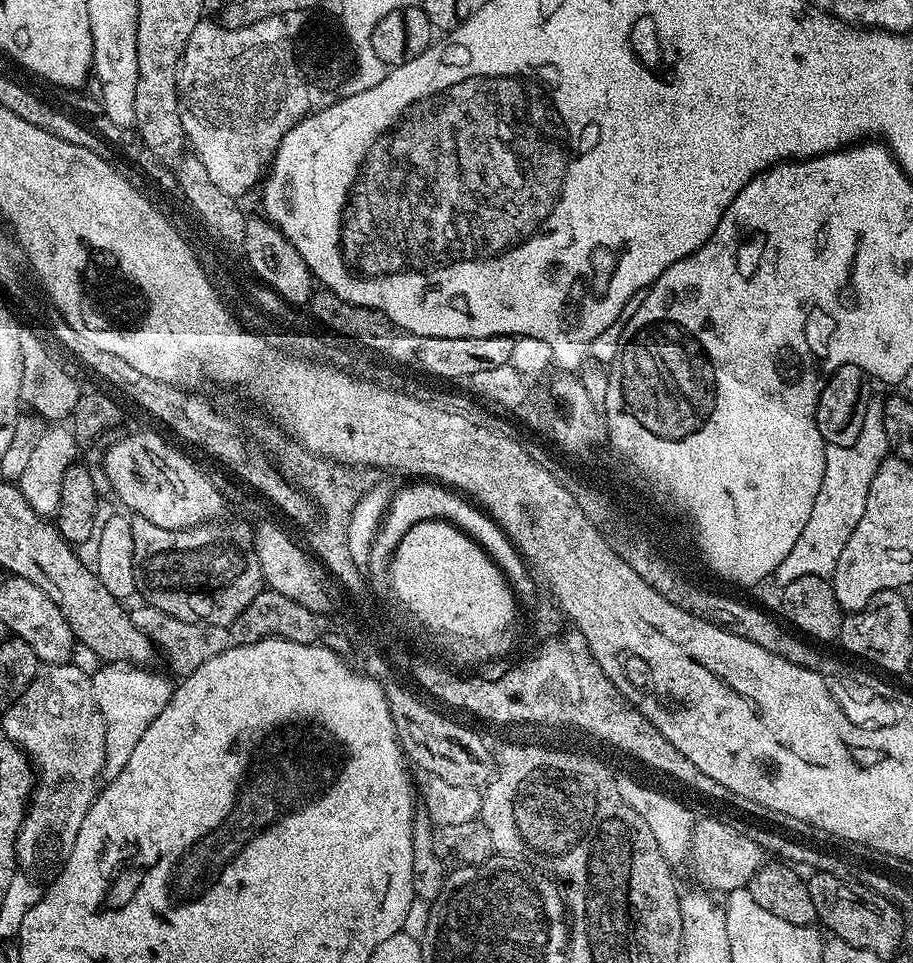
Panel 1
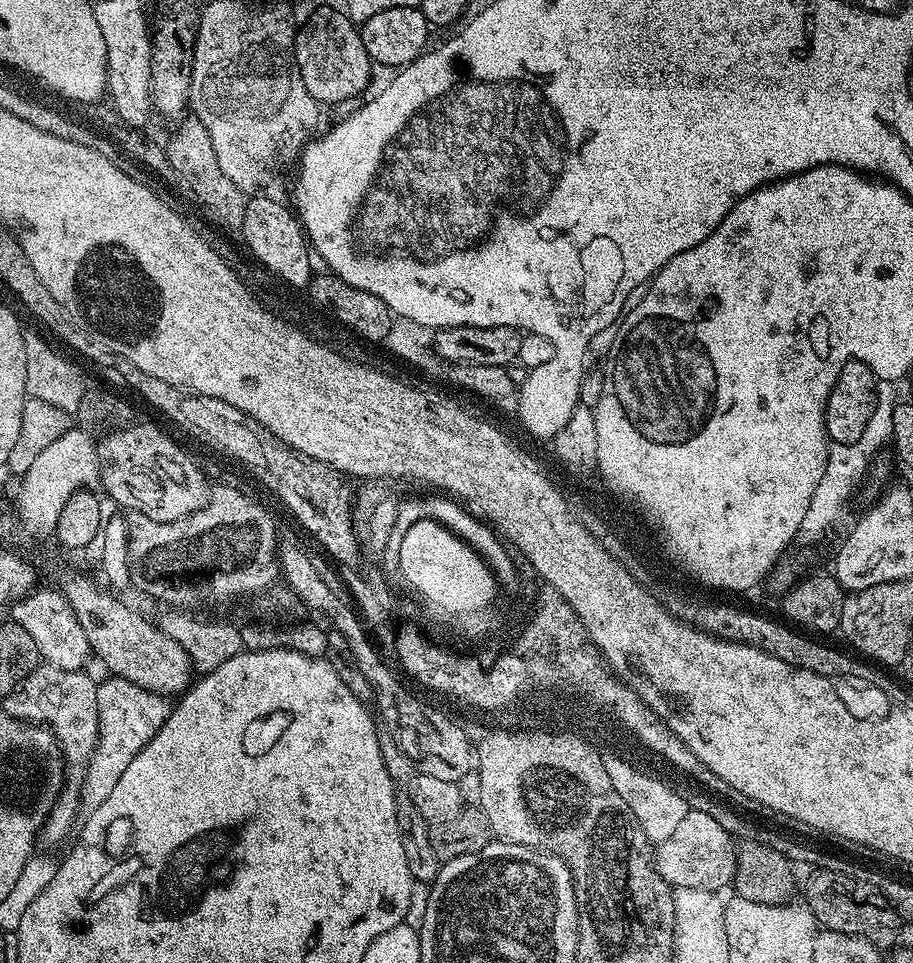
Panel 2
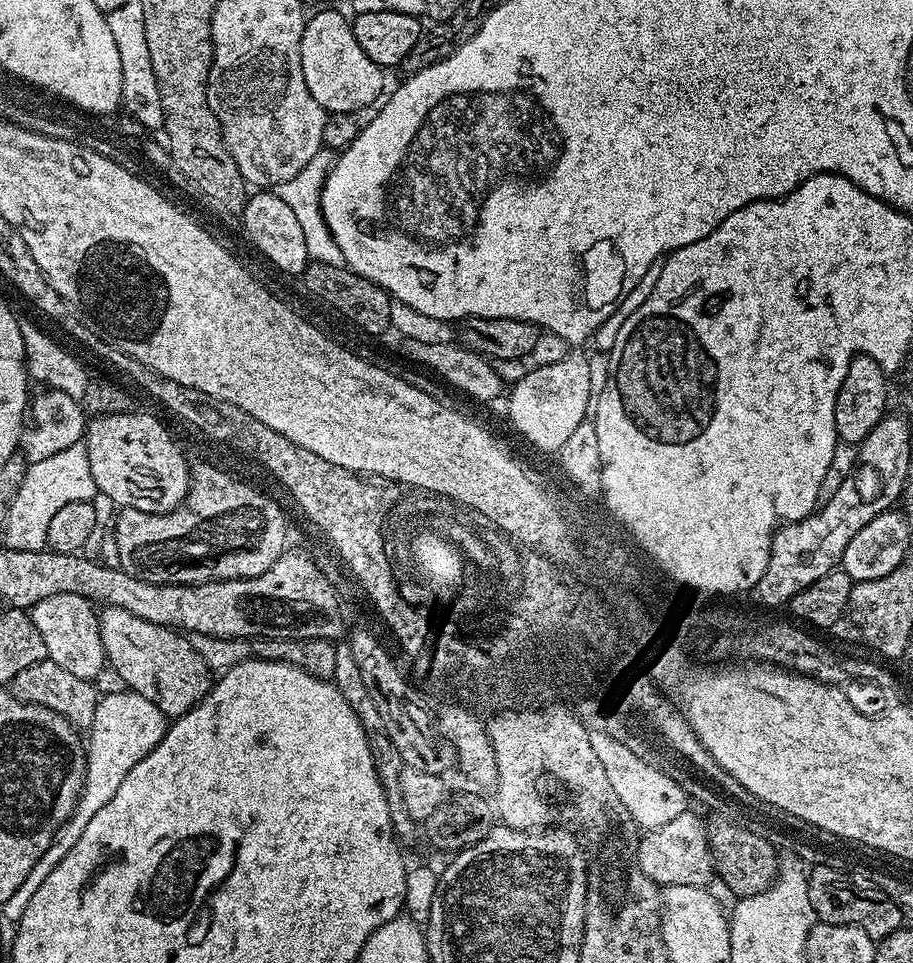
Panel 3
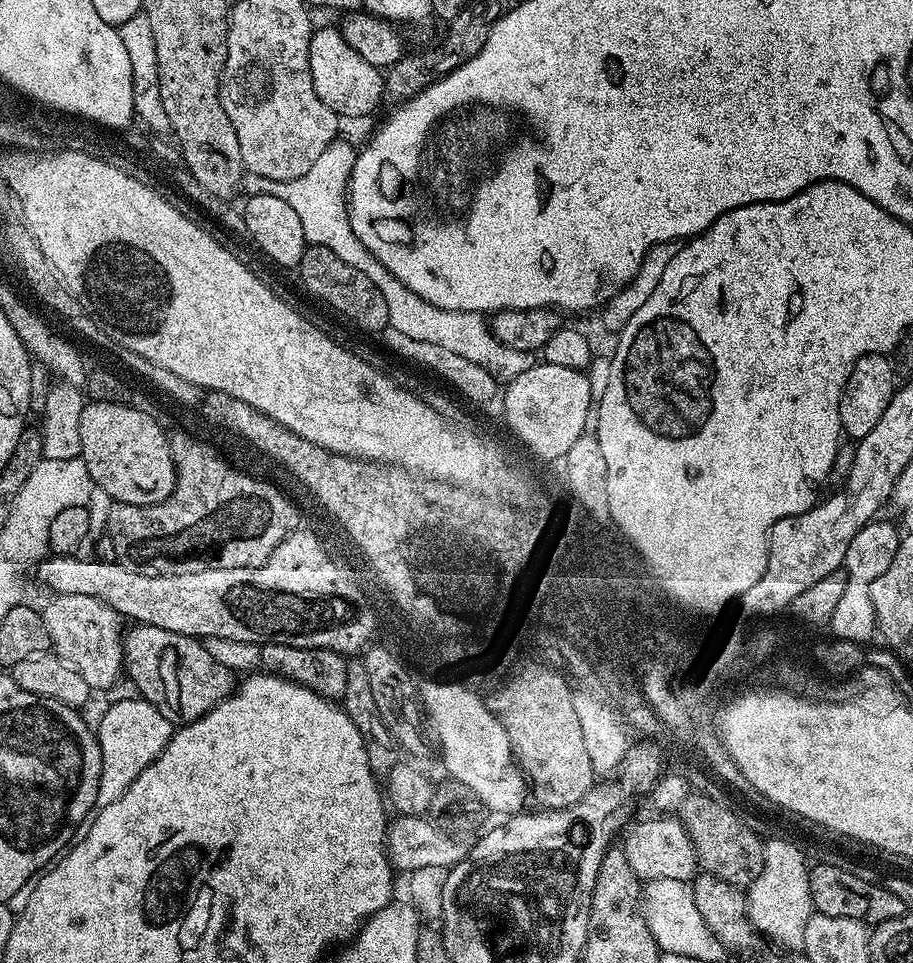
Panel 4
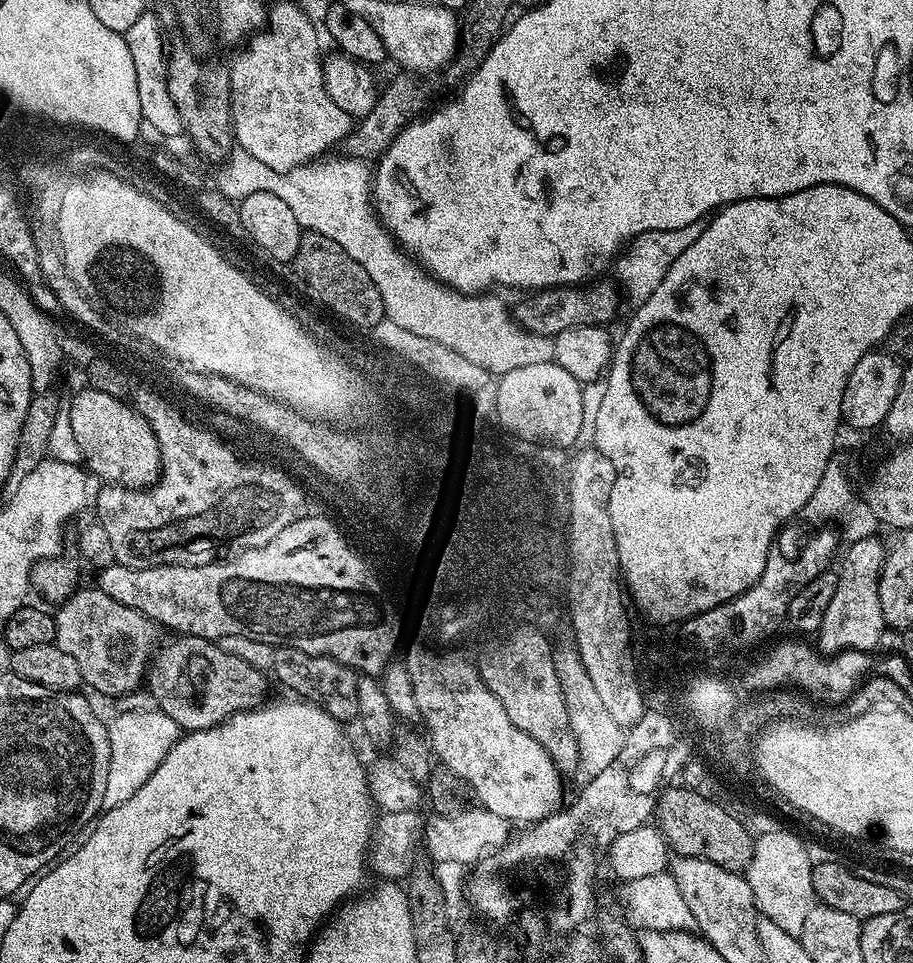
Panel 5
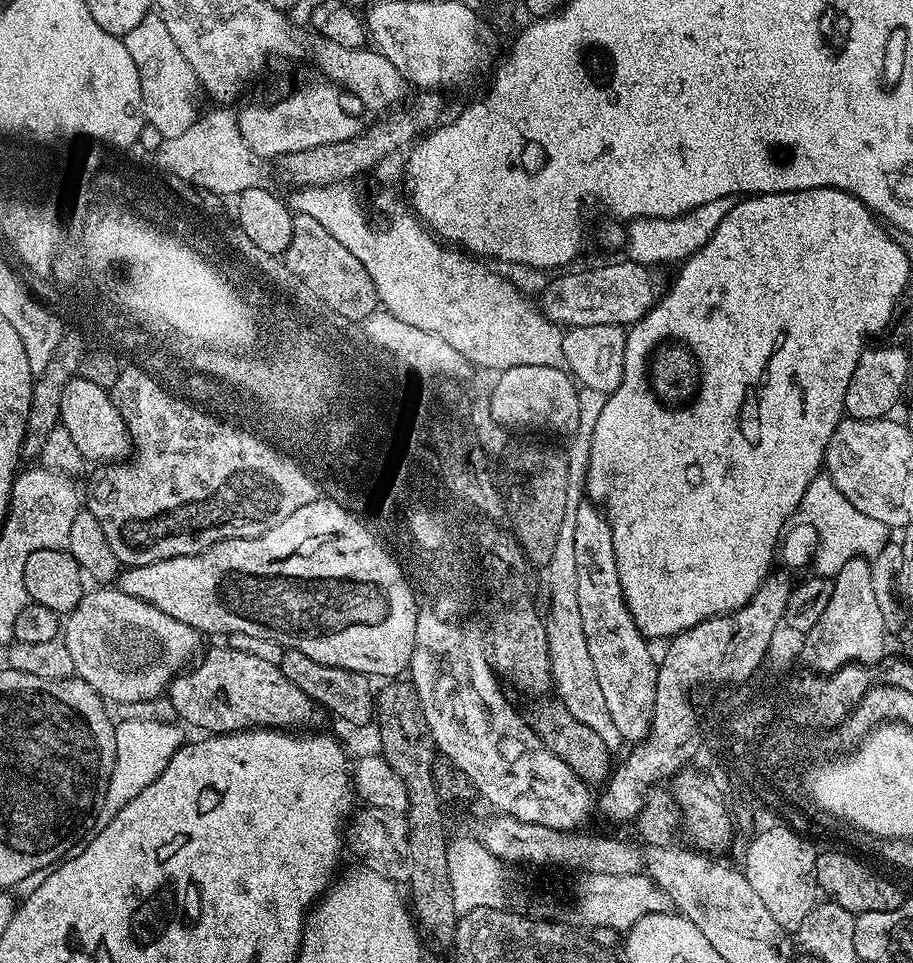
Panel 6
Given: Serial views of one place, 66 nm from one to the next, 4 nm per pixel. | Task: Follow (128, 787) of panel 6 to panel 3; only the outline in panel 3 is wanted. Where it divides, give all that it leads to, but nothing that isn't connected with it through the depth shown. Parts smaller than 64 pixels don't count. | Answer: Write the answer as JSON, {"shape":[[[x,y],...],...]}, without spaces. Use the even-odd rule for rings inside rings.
{"shape":[[[119,691],[108,692],[105,696],[103,693],[97,699],[92,727],[86,732],[86,774],[78,805],[85,817],[98,814],[98,810],[114,798],[126,774],[130,774],[130,770],[134,770],[134,766],[162,742],[170,723],[169,717],[164,716],[150,698],[142,698],[137,692]]]}

